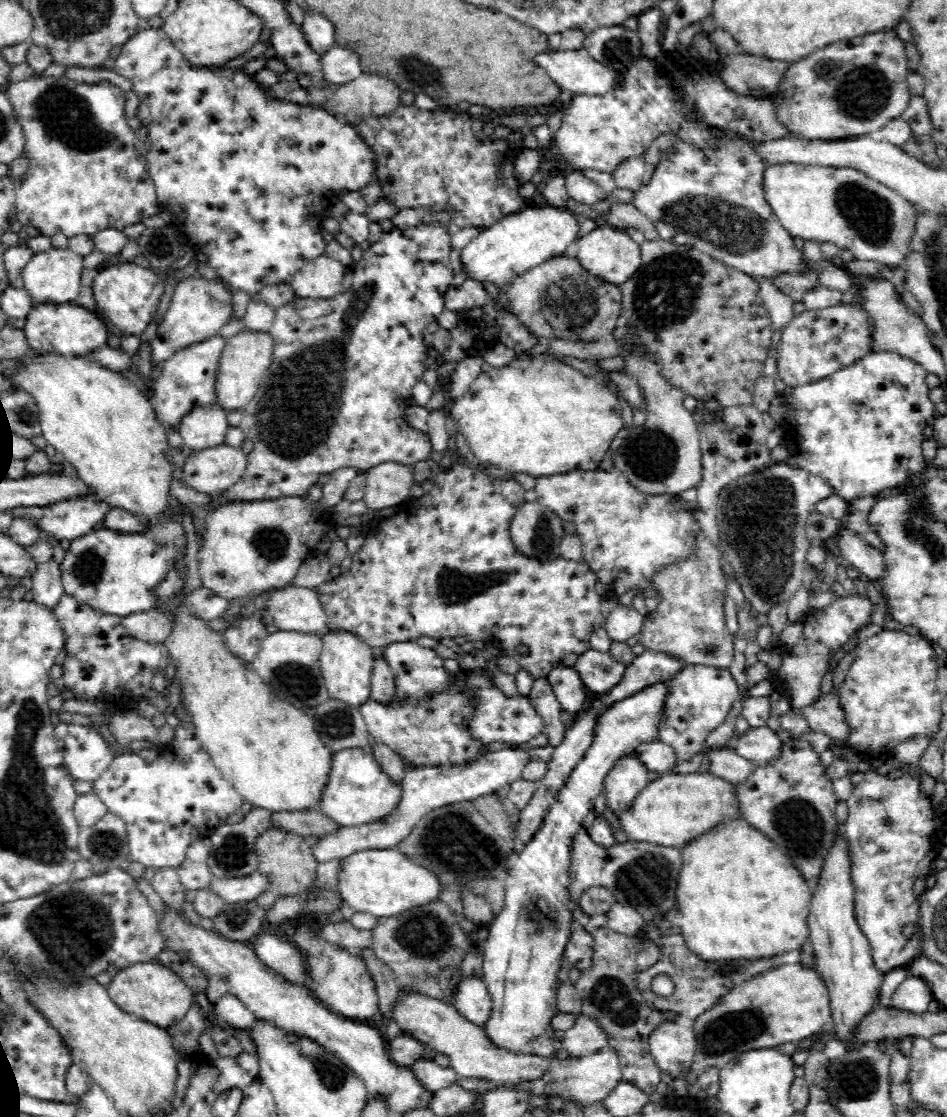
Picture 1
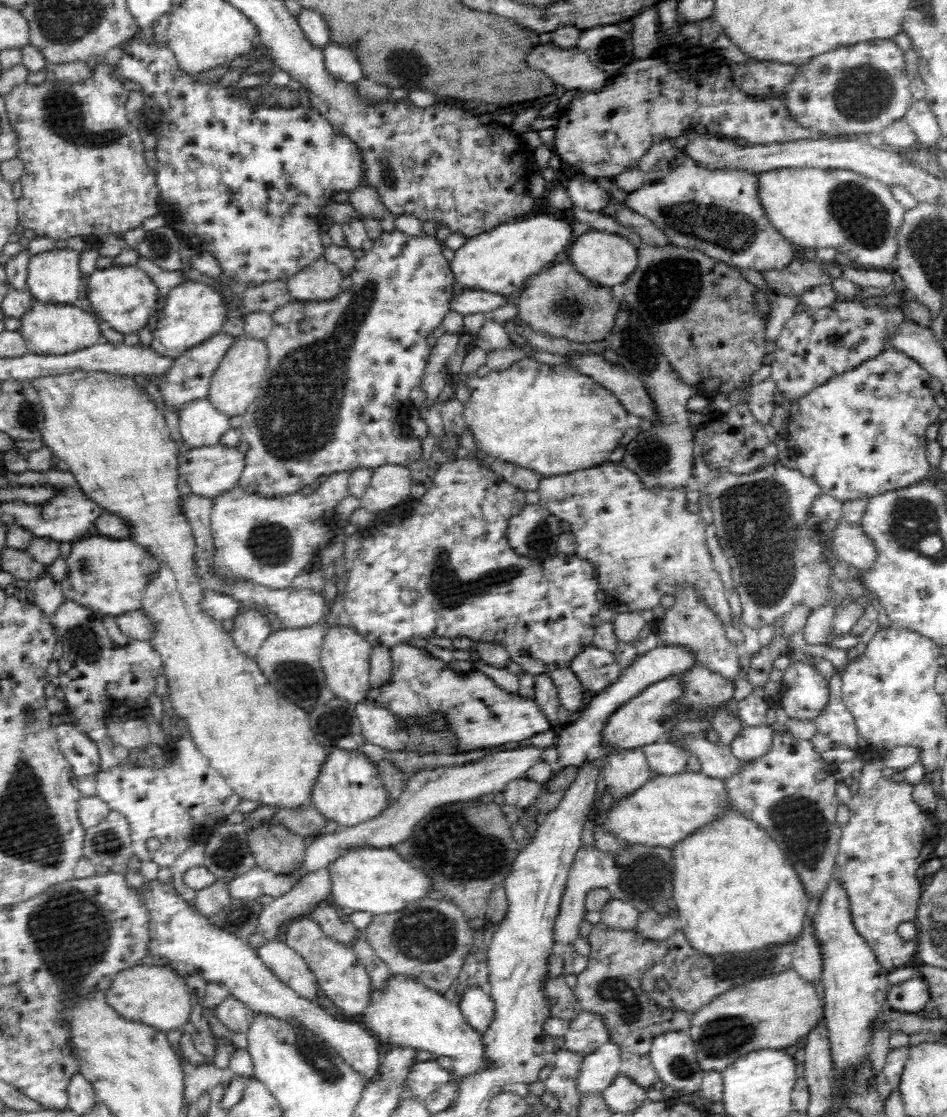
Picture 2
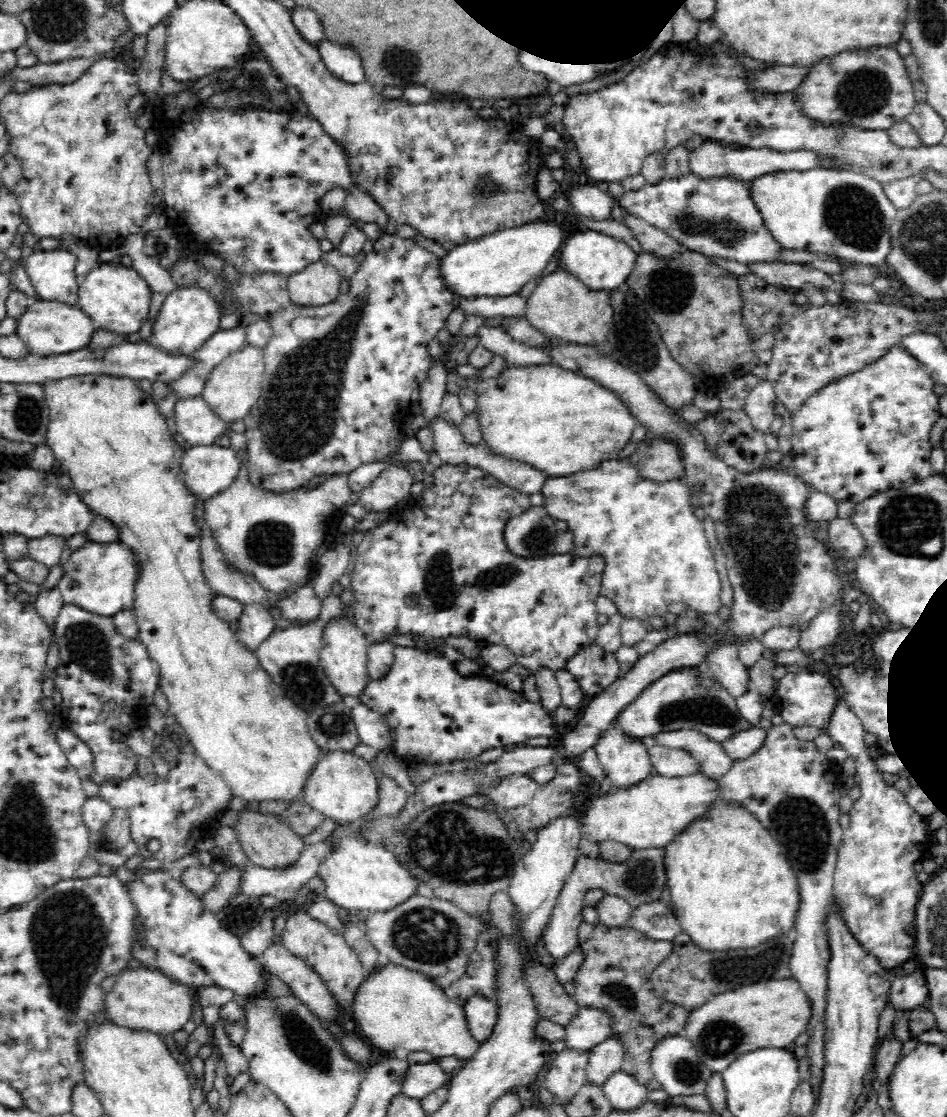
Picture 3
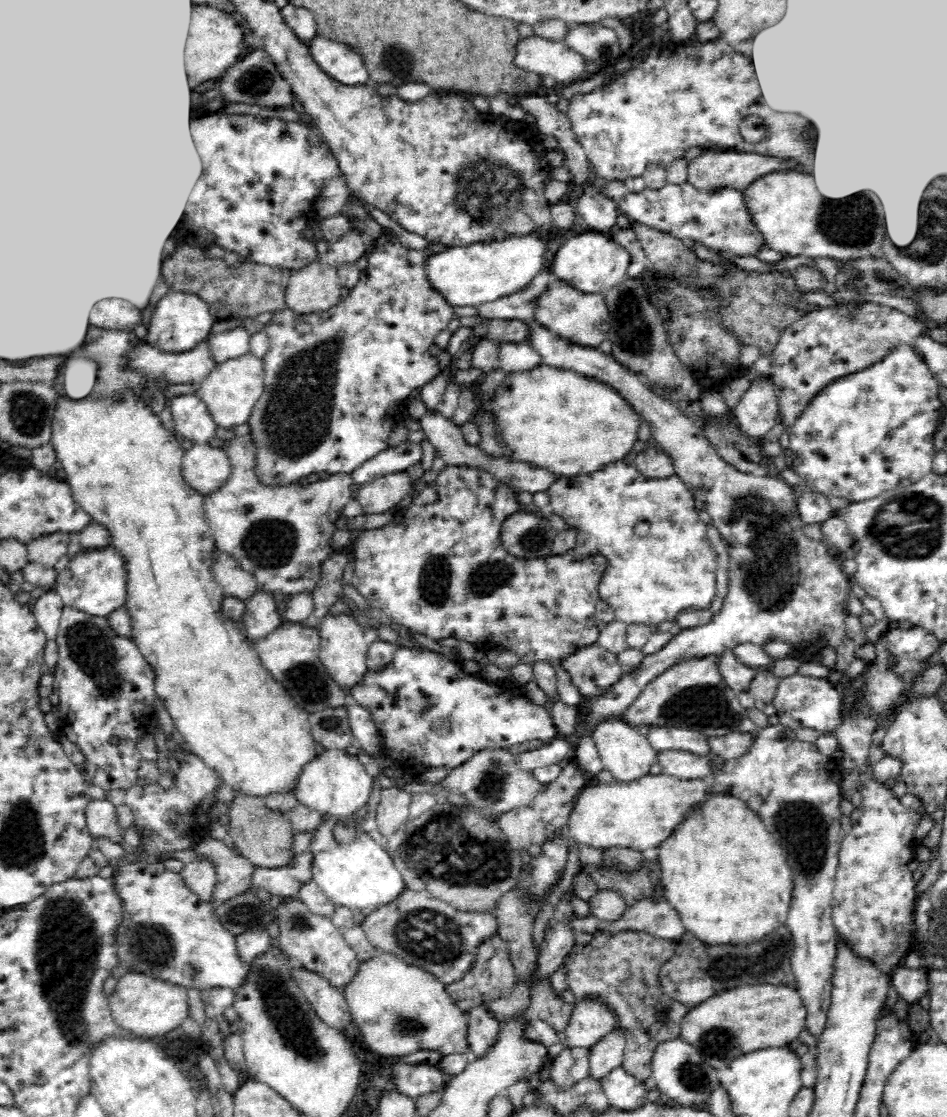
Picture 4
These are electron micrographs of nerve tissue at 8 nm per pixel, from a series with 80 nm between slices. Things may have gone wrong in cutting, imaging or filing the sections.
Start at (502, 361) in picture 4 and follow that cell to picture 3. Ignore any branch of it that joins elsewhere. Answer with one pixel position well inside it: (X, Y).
(494, 338)

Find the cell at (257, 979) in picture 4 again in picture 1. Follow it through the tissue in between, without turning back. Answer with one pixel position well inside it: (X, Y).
(317, 1095)

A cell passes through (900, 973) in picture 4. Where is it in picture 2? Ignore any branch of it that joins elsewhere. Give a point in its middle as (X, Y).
(911, 996)

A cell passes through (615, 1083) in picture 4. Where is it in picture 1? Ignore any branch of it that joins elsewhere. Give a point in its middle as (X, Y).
(625, 1100)

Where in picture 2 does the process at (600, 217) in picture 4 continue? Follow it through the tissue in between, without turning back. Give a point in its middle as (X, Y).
(584, 194)

